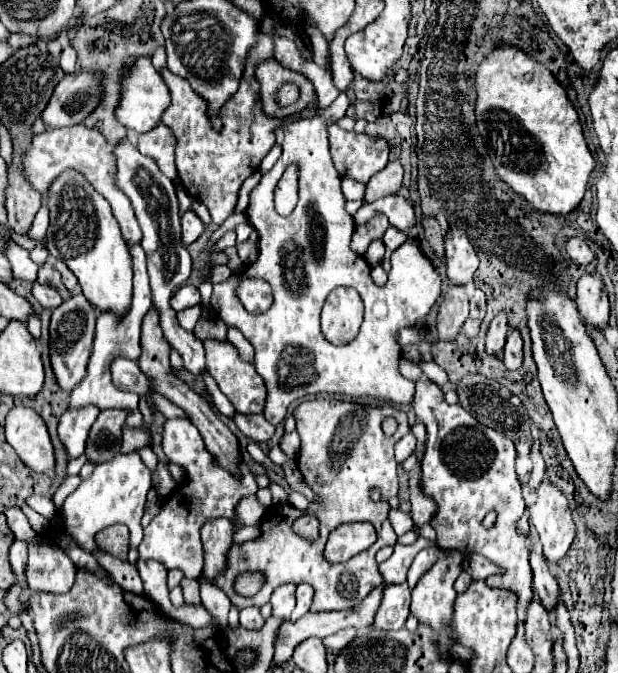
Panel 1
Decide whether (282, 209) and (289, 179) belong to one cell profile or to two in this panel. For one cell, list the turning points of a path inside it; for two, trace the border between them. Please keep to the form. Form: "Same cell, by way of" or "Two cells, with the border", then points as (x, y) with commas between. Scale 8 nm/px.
Same cell, by way of (286, 194)

